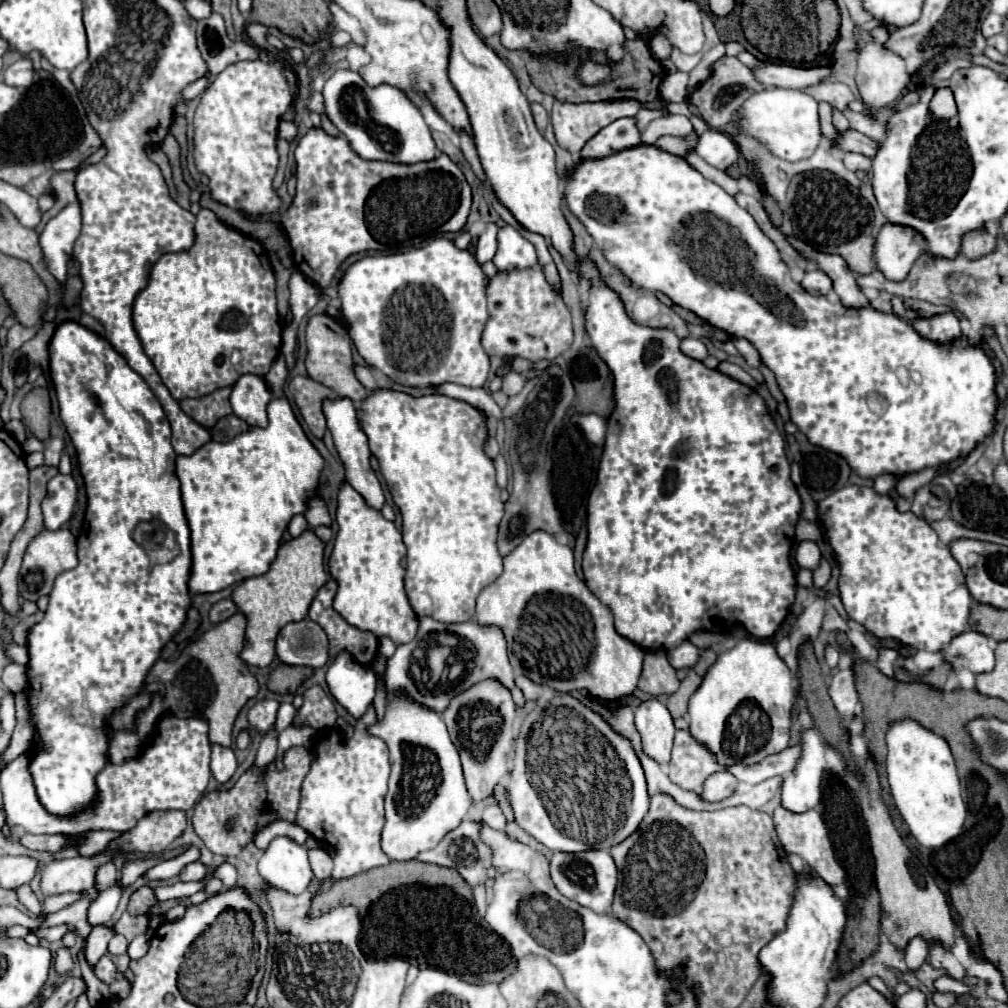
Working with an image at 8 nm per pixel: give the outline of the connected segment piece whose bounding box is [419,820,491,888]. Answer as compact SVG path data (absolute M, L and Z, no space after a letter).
M463 820L457 830L451 830L437 844L437 848L419 854L419 860L455 868L471 888L487 884L491 852L479 838L479 826L483 826L483 822Z

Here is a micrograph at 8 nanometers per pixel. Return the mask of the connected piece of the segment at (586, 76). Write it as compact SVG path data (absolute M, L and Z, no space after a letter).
M587 62L581 70L581 80L585 84L595 84L595 82L605 80L607 74L609 74L609 66L599 66L595 62Z

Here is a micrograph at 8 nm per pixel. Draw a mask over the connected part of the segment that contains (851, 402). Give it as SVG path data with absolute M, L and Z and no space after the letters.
M641 144L623 152L611 154L607 158L601 158L601 160L585 160L585 162L581 160L575 168L567 170L563 182L565 182L565 198L567 198L571 212L585 224L595 244L601 248L603 256L615 268L619 268L639 288L669 296L677 306L683 306L695 312L701 320L727 332L731 338L747 338L759 350L763 364L769 370L773 370L773 374L777 376L777 384L789 404L791 422L809 438L811 444L843 456L847 464L851 466L851 470L859 474L861 478L877 478L881 474L903 476L903 474L921 472L925 468L937 468L955 458L967 458L993 432L995 412L997 412L997 392L995 392L997 376L995 376L993 360L987 356L987 352L981 346L965 344L967 340L963 338L947 346L939 346L939 342L927 342L927 338L919 338L919 334L915 334L915 328L907 324L903 318L899 318L897 314L887 314L871 306L869 308L845 308L841 302L829 302L827 296L807 294L807 290L803 290L803 286L791 278L791 272L787 264L783 262L781 252L759 230L751 214L745 208L741 208L735 202L735 198L727 194L721 186L703 178L695 168L691 168L685 158L673 156L655 146Z

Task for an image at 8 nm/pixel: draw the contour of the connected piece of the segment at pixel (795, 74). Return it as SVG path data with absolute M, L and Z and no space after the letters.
M767 64L765 68L753 70L757 80L765 86L777 86L777 88L793 88L793 90L805 90L809 86L821 84L825 78L829 78L835 72L835 66L813 66L813 68L801 68L793 64Z

